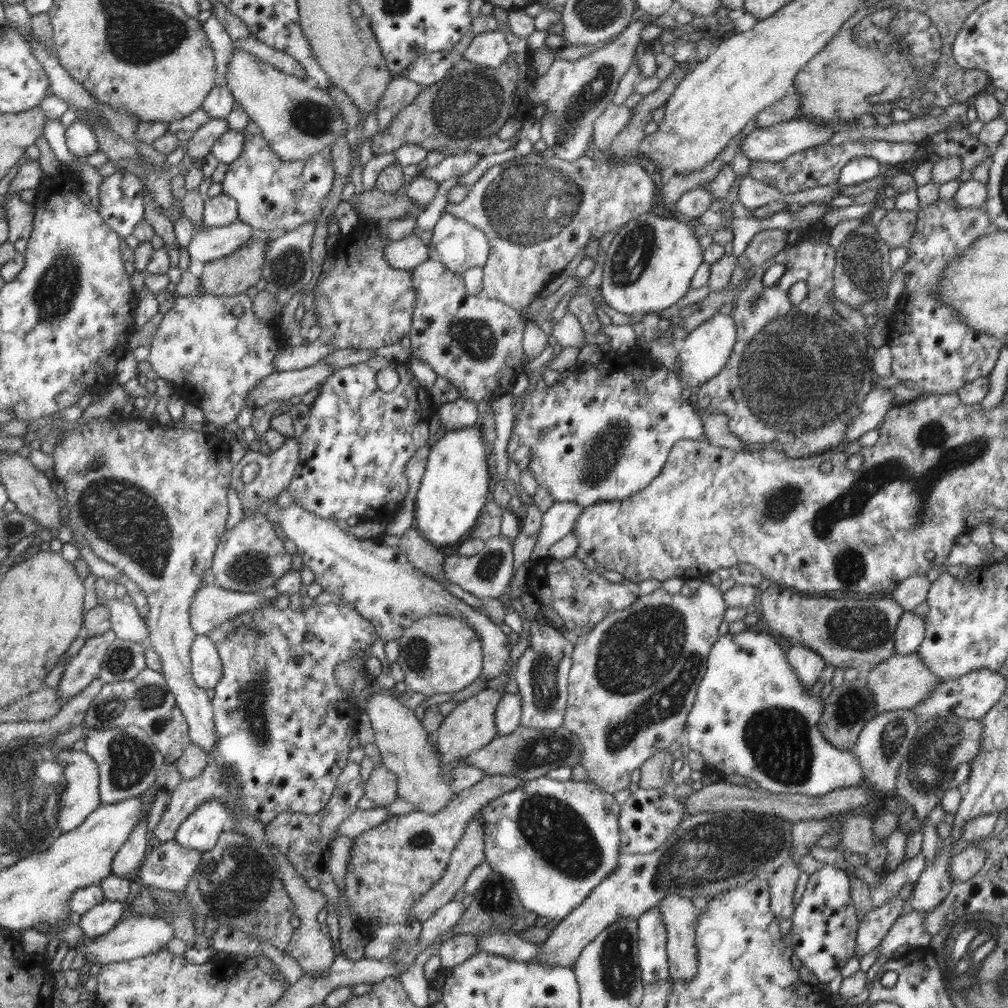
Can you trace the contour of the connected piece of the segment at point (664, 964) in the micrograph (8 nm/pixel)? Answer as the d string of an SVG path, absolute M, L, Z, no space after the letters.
M652 907L637 918L638 966L643 984L657 980L669 981L667 930L661 912Z

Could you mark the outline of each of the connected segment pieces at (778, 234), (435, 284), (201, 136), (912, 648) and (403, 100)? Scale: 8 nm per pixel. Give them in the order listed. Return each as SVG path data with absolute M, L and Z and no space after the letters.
M772 229L760 231L753 236L744 251L744 256L753 264L754 271L787 245L785 238L788 233Z
M436 256L421 262L411 271L416 295L409 332L412 356L423 360L437 376L447 378L459 390L459 396L468 400L477 403L482 400L493 401L510 392L514 380L524 371L527 362L523 352L523 332L526 322L522 312L484 294L467 295L463 275L448 270Z
M210 119L202 128L193 132L183 149L190 158L199 162L211 153L212 146L228 131L230 126L226 123L226 119Z
M905 611L895 631L895 653L916 653L924 637L924 618L916 616L913 611Z
M404 75L392 78L384 97L378 101L378 107L374 113L378 117L378 132L380 134L386 132L390 128L390 122L396 118L396 114L412 104L423 89Z

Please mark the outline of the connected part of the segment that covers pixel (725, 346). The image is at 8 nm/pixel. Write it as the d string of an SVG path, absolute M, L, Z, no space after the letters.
M716 312L678 343L678 374L689 393L721 372L722 367L730 360L730 354L733 354L736 337L736 325L731 315Z

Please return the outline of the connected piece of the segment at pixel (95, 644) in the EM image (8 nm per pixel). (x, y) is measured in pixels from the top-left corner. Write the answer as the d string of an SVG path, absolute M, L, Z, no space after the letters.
M110 630L101 636L86 640L78 654L65 664L60 684L57 687L60 699L66 699L66 701L73 699L99 677L107 647L116 639L116 633Z

